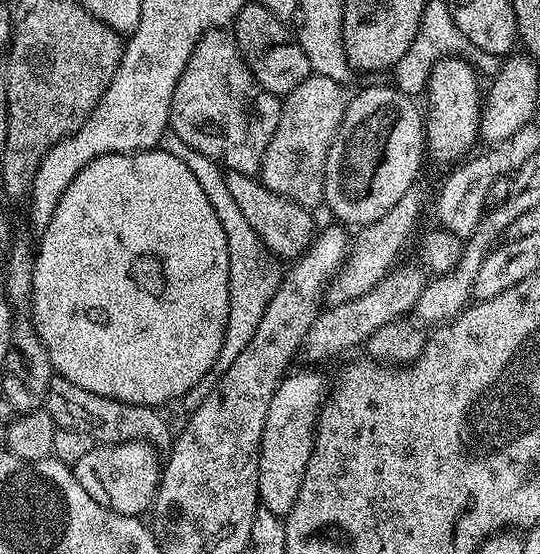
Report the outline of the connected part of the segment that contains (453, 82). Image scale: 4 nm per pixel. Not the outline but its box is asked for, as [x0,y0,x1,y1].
[424,55,483,163]

